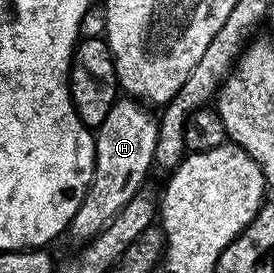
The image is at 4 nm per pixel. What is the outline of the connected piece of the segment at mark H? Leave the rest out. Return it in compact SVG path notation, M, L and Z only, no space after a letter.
M119 98L114 101L112 110L108 110L108 118L96 130L94 137L94 173L92 182L84 194L84 202L80 202L80 210L72 218L68 229L68 236L75 240L75 245L81 246L88 240L100 234L116 218L116 214L124 206L128 206L135 194L143 191L146 175L149 174L150 168L155 167L154 151L156 150L156 138L158 137L158 121L152 115L151 109L143 106L139 101L133 98Z

